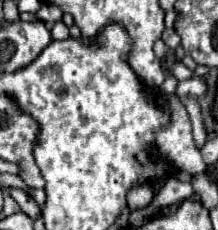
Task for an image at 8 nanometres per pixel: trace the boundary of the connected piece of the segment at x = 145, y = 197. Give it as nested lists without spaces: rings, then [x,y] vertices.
[[[146,183],[136,185],[136,187],[132,187],[132,189],[126,193],[126,201],[128,201],[130,211],[136,211],[136,209],[146,207],[146,205],[152,201],[152,197],[154,197],[154,193],[152,193],[150,185],[146,185]]]

